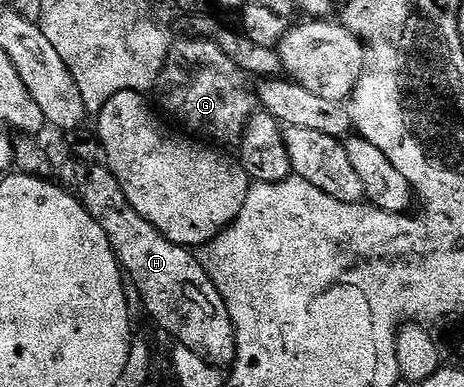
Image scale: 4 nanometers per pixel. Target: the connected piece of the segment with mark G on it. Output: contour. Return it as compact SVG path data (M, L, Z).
M190 37L188 41L174 41L169 47L159 79L162 108L185 129L182 131L198 139L222 147L240 143L259 106L251 86L245 83L248 82L246 75L223 56L214 42L197 37Z

